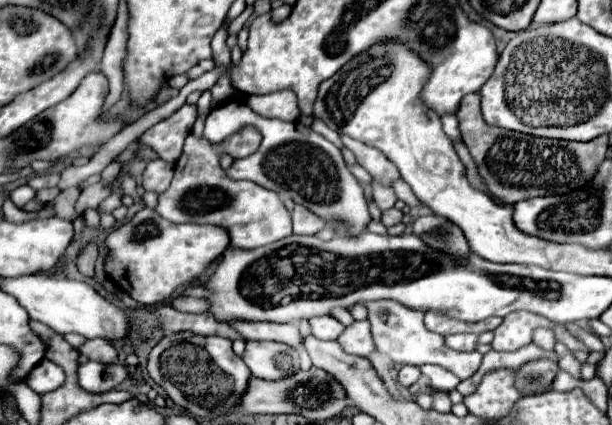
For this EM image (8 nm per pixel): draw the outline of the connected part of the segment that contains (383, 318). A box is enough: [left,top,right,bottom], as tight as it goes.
[366,299,482,379]

